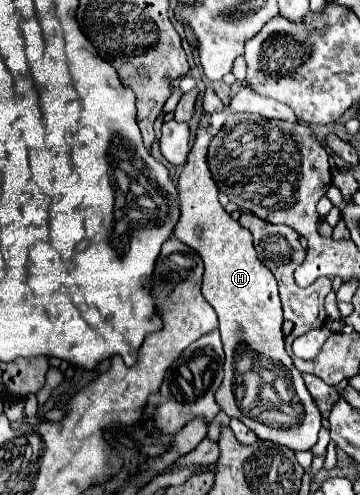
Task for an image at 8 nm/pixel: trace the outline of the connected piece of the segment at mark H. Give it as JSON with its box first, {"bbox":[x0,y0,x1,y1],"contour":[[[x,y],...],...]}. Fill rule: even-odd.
{"bbox":[174,112,322,450],"contour":[[[204,112],[202,122],[196,134],[194,148],[188,154],[188,162],[182,168],[178,188],[180,188],[180,222],[174,230],[174,236],[182,240],[184,244],[192,246],[204,260],[204,282],[202,282],[202,294],[210,302],[210,306],[216,310],[218,320],[220,320],[220,334],[222,334],[222,344],[226,352],[226,362],[224,362],[224,380],[222,386],[216,392],[216,402],[218,406],[230,416],[242,420],[260,440],[270,440],[282,446],[288,446],[290,450],[310,450],[316,440],[318,432],[322,428],[320,420],[322,414],[314,402],[314,398],[308,394],[308,388],[304,384],[302,372],[298,370],[284,350],[284,334],[282,334],[282,306],[278,298],[278,286],[274,274],[258,260],[256,250],[252,246],[252,234],[242,228],[238,222],[230,218],[230,214],[222,208],[218,202],[218,190],[216,184],[212,182],[212,176],[208,174],[206,166],[206,152],[208,152],[208,142],[212,136],[206,130],[210,116]],[[238,350],[248,350],[256,352],[260,356],[266,356],[270,360],[280,362],[284,368],[290,370],[292,374],[292,384],[298,394],[298,400],[304,406],[304,422],[296,428],[270,428],[266,424],[260,424],[248,416],[244,416],[236,404],[234,398],[234,360]]]}

